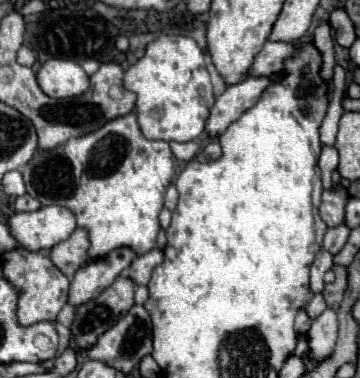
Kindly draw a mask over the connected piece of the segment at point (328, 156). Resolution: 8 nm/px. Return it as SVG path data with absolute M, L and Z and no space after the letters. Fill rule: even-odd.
M323 146L321 148L321 156L319 156L319 168L321 168L321 176L323 176L323 188L331 188L331 166L339 164L339 154L335 148L331 146Z

